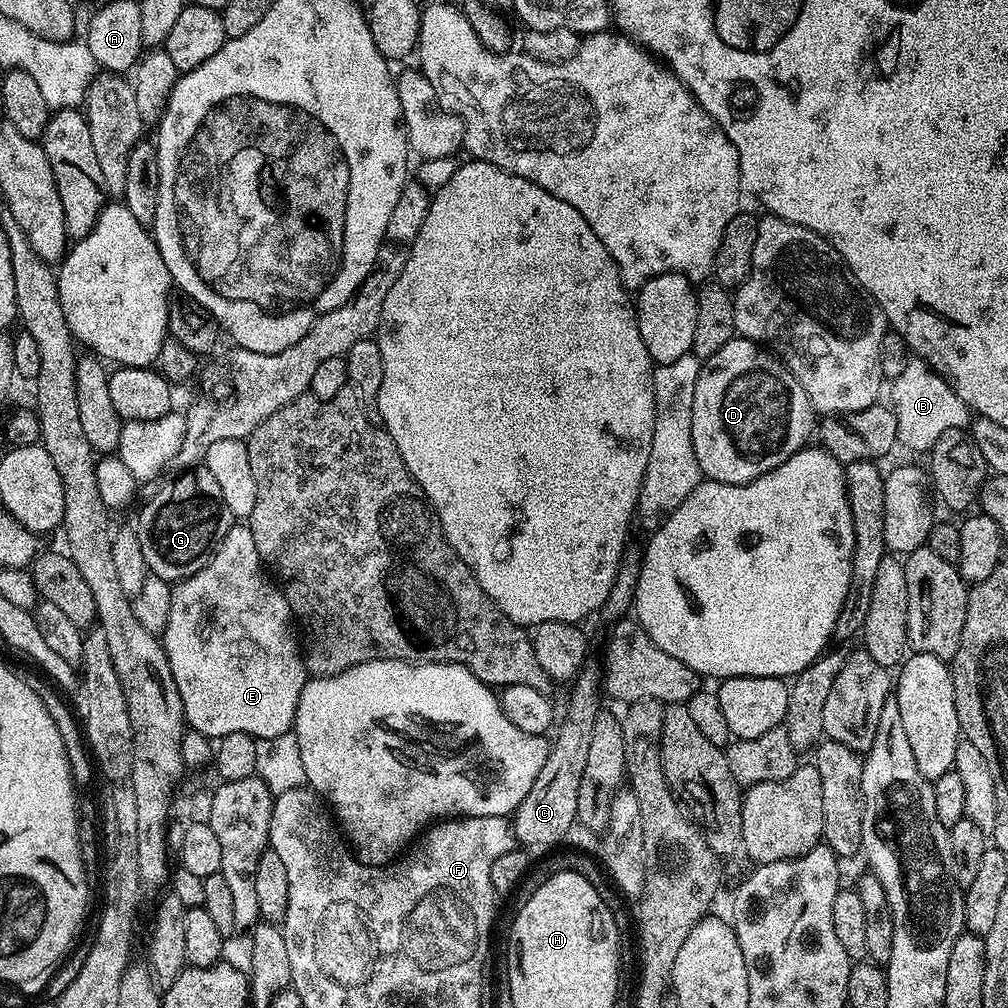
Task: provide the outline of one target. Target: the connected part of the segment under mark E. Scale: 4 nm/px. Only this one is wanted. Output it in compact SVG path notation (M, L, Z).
M233 523L232 528L213 552L210 562L202 566L194 575L184 580L175 581L171 585L170 614L162 633L164 653L170 666L170 674L174 674L174 682L178 686L178 694L182 694L182 706L187 727L194 732L200 732L209 738L219 738L226 734L245 732L255 736L257 740L278 738L282 734L292 732L296 723L298 698L302 696L304 685L308 683L308 667L304 664L301 645L298 643L297 633L294 631L294 617L290 606L286 602L283 591L274 583L263 564L260 563L258 546L254 546L254 534L249 530L247 523Z

